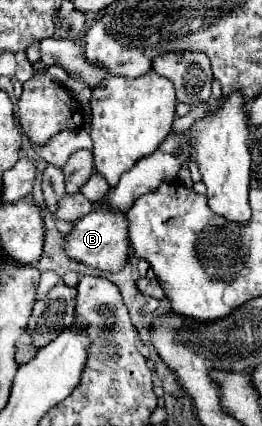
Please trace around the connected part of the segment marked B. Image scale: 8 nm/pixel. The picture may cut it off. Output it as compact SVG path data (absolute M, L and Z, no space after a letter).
M94 209L92 213L88 213L86 217L74 223L70 235L66 235L64 249L72 259L84 265L110 271L110 273L120 271L126 265L126 261L132 257L132 243L128 239L126 215L122 215L120 211L110 211L110 209Z

